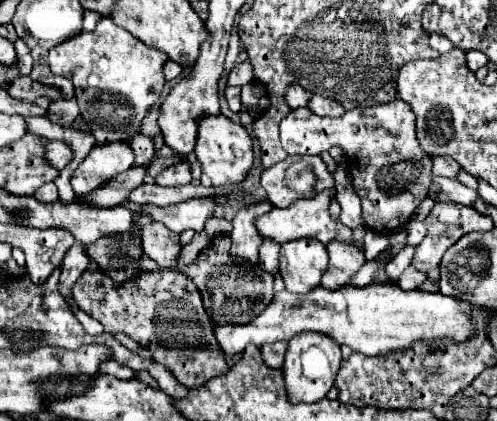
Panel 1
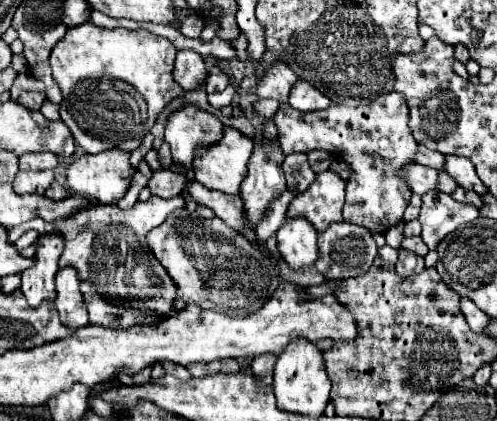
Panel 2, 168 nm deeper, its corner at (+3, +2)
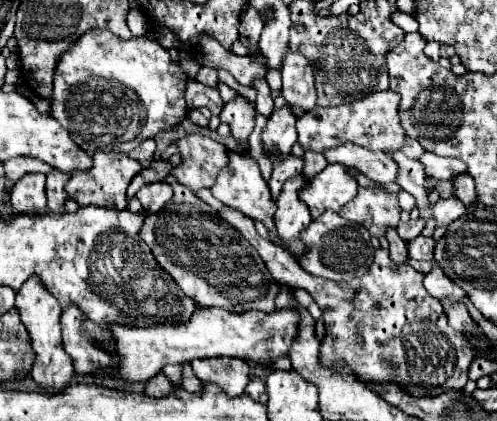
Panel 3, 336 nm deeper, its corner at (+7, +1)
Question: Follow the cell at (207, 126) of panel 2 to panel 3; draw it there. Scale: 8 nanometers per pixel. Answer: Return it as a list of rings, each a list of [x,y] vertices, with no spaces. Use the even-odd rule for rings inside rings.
[[[188,134],[174,142],[182,162],[172,170],[176,180],[190,190],[210,188],[224,164],[228,164],[224,144],[202,134]]]

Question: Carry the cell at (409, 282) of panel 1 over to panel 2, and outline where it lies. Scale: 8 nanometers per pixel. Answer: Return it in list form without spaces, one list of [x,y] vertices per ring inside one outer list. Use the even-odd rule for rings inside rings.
[[[404,249],[398,251],[398,261],[396,261],[396,271],[400,275],[416,275],[424,269],[424,257],[418,257],[418,255],[412,255]]]

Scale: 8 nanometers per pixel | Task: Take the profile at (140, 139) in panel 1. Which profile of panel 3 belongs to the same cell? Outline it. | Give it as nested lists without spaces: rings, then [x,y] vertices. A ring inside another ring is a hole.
[[[150,138],[150,140],[144,140],[140,146],[136,146],[128,156],[130,156],[132,160],[140,162],[142,168],[146,168],[146,166],[150,164],[152,156],[154,156],[154,150],[156,150],[156,144],[154,144],[154,140]]]

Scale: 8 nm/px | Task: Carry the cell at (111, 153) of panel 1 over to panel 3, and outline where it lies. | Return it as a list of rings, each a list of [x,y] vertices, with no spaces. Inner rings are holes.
[[[96,152],[92,156],[92,168],[90,170],[78,170],[70,176],[70,182],[66,184],[66,192],[70,198],[74,198],[80,206],[104,206],[114,210],[126,208],[126,188],[132,182],[132,178],[142,170],[140,164],[126,154],[104,154]]]

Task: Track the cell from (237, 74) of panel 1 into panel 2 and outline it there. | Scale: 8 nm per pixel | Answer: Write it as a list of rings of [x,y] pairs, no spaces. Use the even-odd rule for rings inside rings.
[[[212,67],[210,69],[210,75],[208,75],[208,81],[206,81],[206,93],[216,93],[216,91],[224,91],[226,85],[228,85],[230,77],[220,71],[218,67]]]

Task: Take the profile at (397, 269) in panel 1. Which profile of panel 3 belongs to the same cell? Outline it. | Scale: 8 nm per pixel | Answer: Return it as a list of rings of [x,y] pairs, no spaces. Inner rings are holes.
[[[420,234],[418,238],[408,242],[408,254],[414,260],[432,260],[432,252],[434,252],[434,238],[426,238]]]

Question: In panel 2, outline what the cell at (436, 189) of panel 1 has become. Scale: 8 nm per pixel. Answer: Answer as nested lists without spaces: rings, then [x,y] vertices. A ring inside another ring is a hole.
[[[408,163],[408,167],[400,169],[400,179],[404,179],[408,183],[408,187],[412,187],[414,193],[424,195],[426,191],[436,189],[438,171],[432,171],[430,167],[424,167],[418,163]]]

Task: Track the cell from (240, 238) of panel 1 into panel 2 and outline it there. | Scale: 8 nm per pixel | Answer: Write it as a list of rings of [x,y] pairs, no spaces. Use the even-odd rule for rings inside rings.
[[[262,139],[256,143],[254,153],[248,161],[248,175],[242,183],[242,201],[248,223],[258,225],[268,205],[286,187],[286,175],[282,171],[284,153],[280,151],[280,139]]]

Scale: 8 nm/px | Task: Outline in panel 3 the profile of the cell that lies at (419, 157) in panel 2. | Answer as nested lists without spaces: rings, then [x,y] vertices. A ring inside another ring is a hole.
[[[408,138],[408,140],[406,140],[406,144],[404,144],[404,148],[402,148],[402,152],[404,152],[408,158],[418,160],[418,158],[424,154],[424,148],[422,148],[422,146],[420,146],[416,140]]]

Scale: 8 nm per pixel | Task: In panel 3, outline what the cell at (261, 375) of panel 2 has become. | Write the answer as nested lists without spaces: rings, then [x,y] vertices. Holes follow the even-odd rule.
[[[252,378],[250,384],[246,386],[246,394],[252,396],[256,402],[264,402],[266,404],[266,400],[268,400],[266,386],[264,386],[264,380],[262,378]]]

